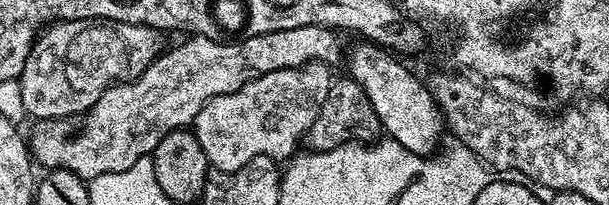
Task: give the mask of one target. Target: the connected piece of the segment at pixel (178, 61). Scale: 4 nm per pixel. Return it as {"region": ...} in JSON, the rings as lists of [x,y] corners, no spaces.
{"region":[[[308,26],[306,28],[288,28],[288,32],[264,32],[260,36],[252,36],[251,38],[242,36],[239,37],[239,42],[222,42],[218,38],[203,38],[201,36],[190,36],[182,42],[179,46],[163,49],[162,53],[158,55],[157,60],[154,61],[151,66],[147,68],[135,82],[126,82],[122,86],[113,86],[108,88],[104,92],[104,96],[100,96],[100,100],[96,100],[96,104],[90,107],[88,113],[81,119],[82,127],[74,134],[74,122],[69,118],[52,118],[49,120],[42,120],[37,123],[38,126],[31,134],[28,134],[28,145],[33,161],[37,163],[39,167],[46,166],[50,170],[68,170],[80,176],[83,180],[89,180],[96,176],[104,176],[105,174],[123,174],[126,170],[132,168],[132,164],[136,164],[136,160],[141,158],[151,157],[156,148],[156,144],[160,144],[160,140],[164,140],[164,136],[168,136],[168,132],[173,130],[185,130],[193,123],[194,118],[200,112],[202,108],[213,97],[224,96],[225,94],[236,92],[247,81],[256,80],[257,77],[264,76],[268,72],[276,72],[277,69],[295,69],[297,66],[304,66],[310,62],[323,62],[327,64],[334,64],[334,62],[343,61],[344,58],[344,46],[338,43],[339,35],[335,33],[329,26]]]}

